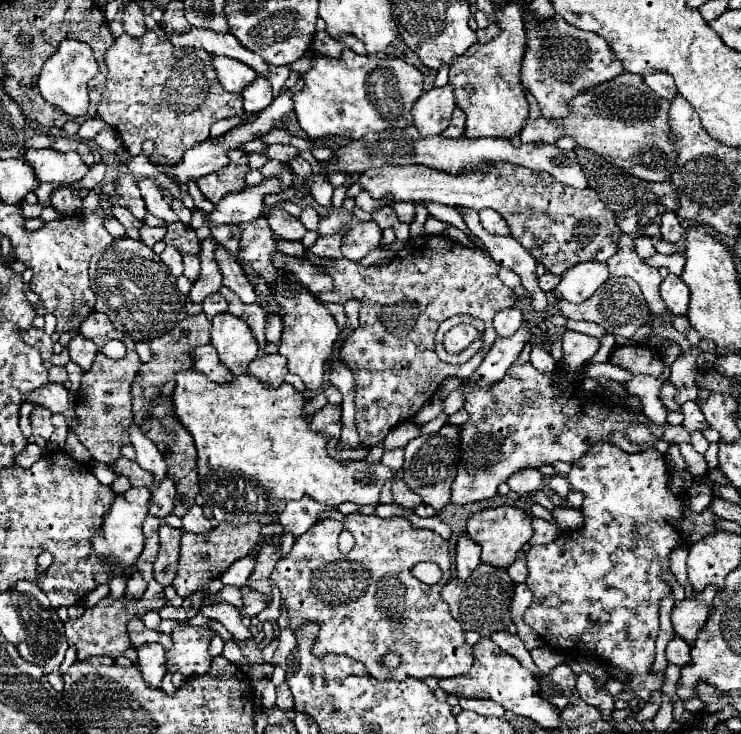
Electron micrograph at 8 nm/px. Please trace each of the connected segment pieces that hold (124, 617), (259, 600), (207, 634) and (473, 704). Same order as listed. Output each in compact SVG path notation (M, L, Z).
M152 580L142 596L142 600L112 600L112 598L102 598L94 608L88 608L84 612L84 616L68 620L64 624L66 628L66 640L70 646L78 648L78 658L88 658L88 656L110 656L110 658L118 658L124 654L124 650L130 646L130 638L126 632L126 624L132 618L142 618L146 612L150 610L158 610L162 608L166 602L162 600L164 594L164 586L158 584L156 580Z
M244 586L240 590L240 596L242 596L242 614L248 616L248 618L252 618L258 612L262 612L266 608L266 604L268 604L268 600L266 600L264 594L252 592L248 586Z
M181 622L175 626L170 636L172 648L166 652L168 672L180 672L186 678L206 674L212 664L208 648L214 632L210 628L188 626Z
M460 698L460 706L464 708L464 710L472 710L472 712L476 712L476 714L482 714L482 716L504 716L506 714L506 710L500 706L500 704L496 704L496 702L492 702L492 700L470 700L470 698Z

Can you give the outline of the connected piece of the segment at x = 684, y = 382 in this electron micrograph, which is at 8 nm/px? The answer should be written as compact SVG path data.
M702 340L699 346L694 346L688 352L682 352L674 364L670 366L670 384L676 388L676 404L684 404L688 400L696 400L698 386L695 378L698 370L697 358L702 352L709 352L718 355L716 345L712 341Z

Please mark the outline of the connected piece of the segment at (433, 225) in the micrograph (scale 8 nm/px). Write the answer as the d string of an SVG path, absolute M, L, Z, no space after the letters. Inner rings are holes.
M429 215L424 225L426 234L442 234L444 230L449 228L451 225L447 222L442 222Z

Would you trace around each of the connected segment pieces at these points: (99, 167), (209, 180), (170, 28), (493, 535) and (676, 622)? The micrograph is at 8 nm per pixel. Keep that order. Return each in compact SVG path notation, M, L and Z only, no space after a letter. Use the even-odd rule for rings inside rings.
M100 161L99 164L94 164L89 168L88 174L80 180L80 182L76 182L74 186L78 186L78 188L94 188L94 186L98 186L102 180L104 180L104 174L106 174L106 164L103 161Z
M230 150L230 162L222 170L198 178L196 184L202 190L202 194L212 204L216 204L226 194L234 194L236 190L246 188L244 182L246 172L248 172L248 156L242 150Z
M170 2L164 8L164 16L160 20L160 26L166 34L174 34L174 32L188 32L192 26L186 22L184 18L184 6L182 2Z
M496 506L486 508L482 512L476 512L468 520L468 536L480 544L482 548L482 562L496 566L496 568L508 568L516 560L516 552L532 538L532 524L530 514L516 506Z
M708 586L706 590L676 602L674 608L672 608L670 618L672 618L674 632L682 640L686 640L690 646L694 644L696 634L700 632L700 628L704 626L704 622L708 618L708 612L710 612L714 596L716 596L716 588Z

